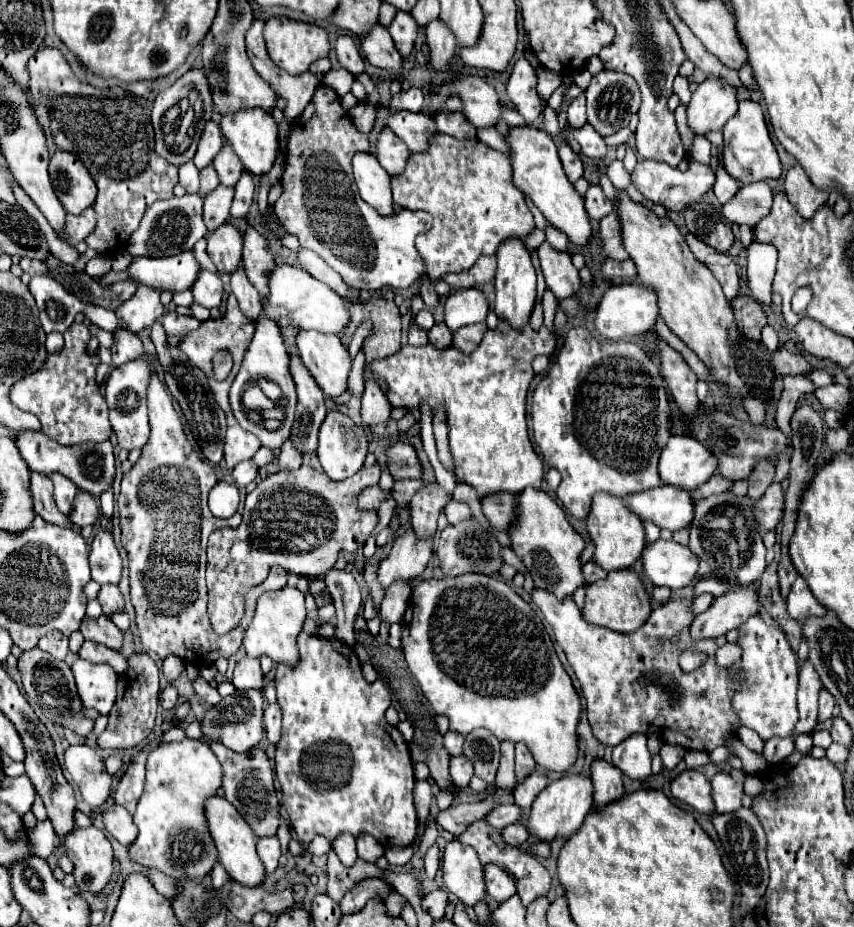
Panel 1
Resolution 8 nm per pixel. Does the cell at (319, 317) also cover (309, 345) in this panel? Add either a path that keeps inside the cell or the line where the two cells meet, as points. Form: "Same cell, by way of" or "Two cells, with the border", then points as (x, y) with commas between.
Two cells, with the border (301, 330), (316, 330), (325, 334), (336, 334), (342, 336)

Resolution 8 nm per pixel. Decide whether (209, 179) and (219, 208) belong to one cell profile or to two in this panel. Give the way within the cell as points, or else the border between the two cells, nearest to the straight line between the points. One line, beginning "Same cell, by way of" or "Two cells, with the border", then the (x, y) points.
Two cells, with the border (204, 198), (206, 195), (208, 195), (210, 191), (214, 191), (214, 189), (216, 189), (216, 187), (218, 187), (218, 185), (221, 184)

